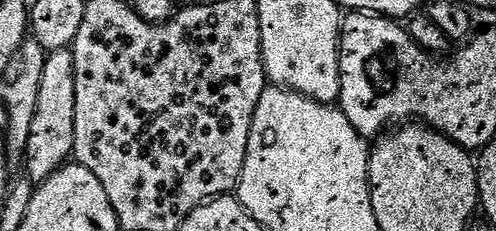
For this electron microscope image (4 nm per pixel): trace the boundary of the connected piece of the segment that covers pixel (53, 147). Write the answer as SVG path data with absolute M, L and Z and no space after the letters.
M71 50L50 51L46 65L42 65L42 86L38 93L38 109L34 113L34 125L30 125L30 141L24 154L23 170L33 184L39 185L65 166L74 155L74 57Z

